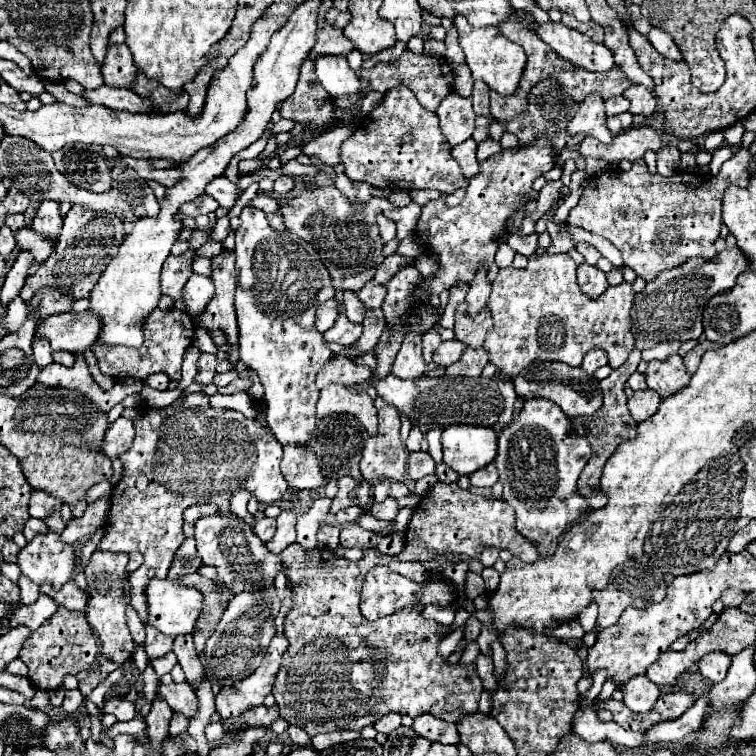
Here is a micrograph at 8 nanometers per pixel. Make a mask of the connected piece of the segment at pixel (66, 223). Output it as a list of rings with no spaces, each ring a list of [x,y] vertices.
[[[73,206],[63,218],[63,228],[57,244],[51,250],[51,256],[37,268],[33,276],[27,278],[19,296],[23,300],[31,300],[41,288],[57,288],[73,300],[87,298],[91,288],[97,284],[97,278],[103,274],[105,266],[117,254],[123,236],[123,224],[119,218],[113,218],[113,214],[97,214],[89,212],[83,206]]]

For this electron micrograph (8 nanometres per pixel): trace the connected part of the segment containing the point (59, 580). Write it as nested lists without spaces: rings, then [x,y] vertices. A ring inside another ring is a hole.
[[[55,532],[37,534],[21,548],[17,564],[29,580],[59,590],[77,572],[77,554],[69,544],[63,544]]]

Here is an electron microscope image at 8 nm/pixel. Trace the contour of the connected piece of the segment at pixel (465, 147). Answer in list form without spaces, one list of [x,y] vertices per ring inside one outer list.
[[[469,138],[463,144],[451,148],[451,154],[459,162],[465,178],[473,178],[479,172],[479,164],[477,164],[477,158],[475,158],[475,150],[477,150],[477,144],[475,144],[473,138]]]

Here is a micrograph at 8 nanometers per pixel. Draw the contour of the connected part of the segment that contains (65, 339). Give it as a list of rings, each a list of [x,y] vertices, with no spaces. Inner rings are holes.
[[[57,314],[45,318],[35,328],[37,338],[47,338],[53,350],[67,350],[73,354],[83,354],[97,338],[97,320],[95,314]]]

